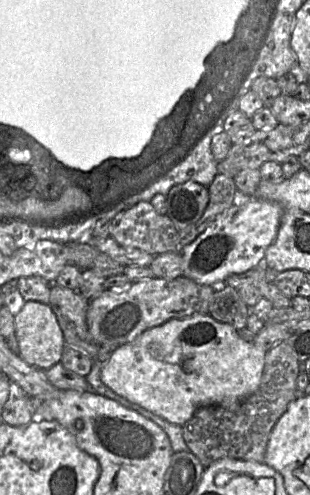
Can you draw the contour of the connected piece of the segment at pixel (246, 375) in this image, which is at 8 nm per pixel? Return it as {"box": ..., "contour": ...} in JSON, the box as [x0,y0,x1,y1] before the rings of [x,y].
{"box":[101,314,266,426],"contour":[[[193,314],[171,319],[152,327],[131,343],[118,347],[101,368],[101,381],[116,394],[162,417],[183,426],[202,407],[217,405],[237,410],[259,387],[265,366],[266,351],[242,339],[238,331],[209,314]]]}

